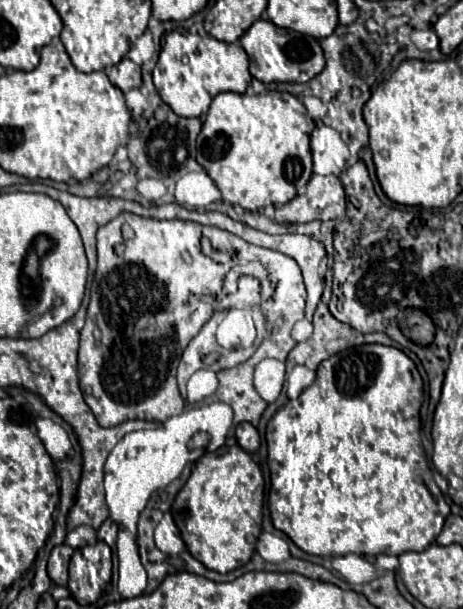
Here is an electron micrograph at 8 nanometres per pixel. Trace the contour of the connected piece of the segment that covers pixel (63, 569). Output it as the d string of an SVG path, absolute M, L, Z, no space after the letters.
M59 544L51 550L51 556L49 556L49 562L47 562L47 572L49 572L49 578L59 584L59 586L65 586L67 584L67 556L63 552L69 552L73 554L73 548L69 548L67 544Z

